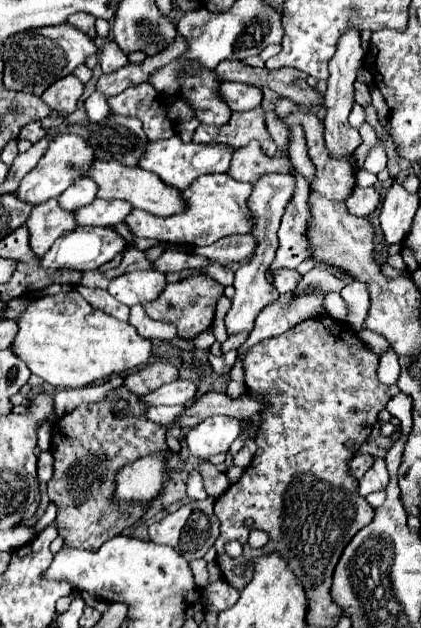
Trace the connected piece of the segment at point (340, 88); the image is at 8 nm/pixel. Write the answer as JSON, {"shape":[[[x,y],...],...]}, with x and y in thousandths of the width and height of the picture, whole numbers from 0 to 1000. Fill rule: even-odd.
{"shape":[[[827,46],[803,62],[803,81],[784,94],[784,123],[779,123],[779,145],[774,145],[774,193],[770,193],[774,209],[770,209],[770,221],[774,221],[774,237],[793,253],[831,250],[841,244],[841,237],[860,228],[850,205],[831,202],[831,196],[827,196],[827,177],[836,174],[836,164],[841,164],[841,139],[836,135],[846,129],[850,110],[865,104],[865,91],[869,91],[869,84],[855,75],[855,49]]]}

